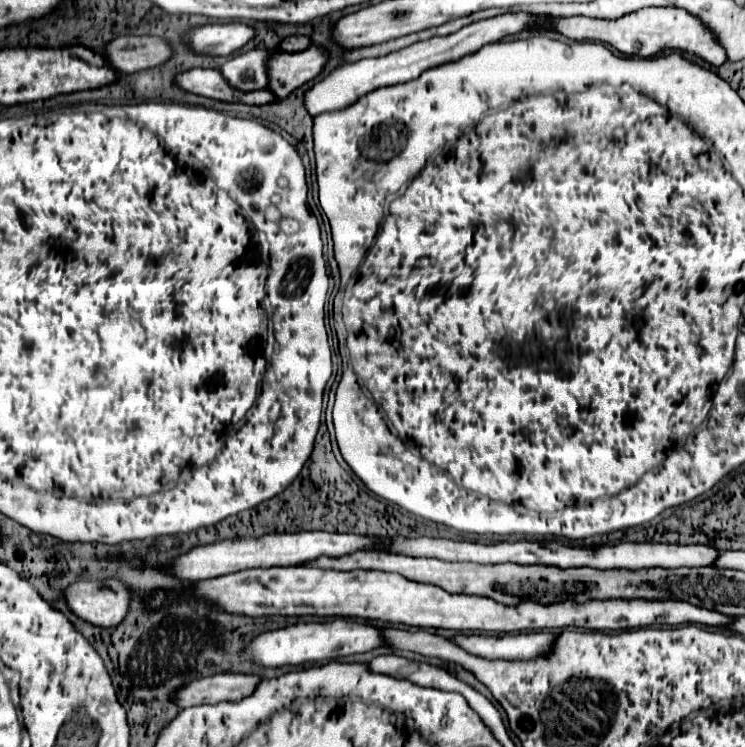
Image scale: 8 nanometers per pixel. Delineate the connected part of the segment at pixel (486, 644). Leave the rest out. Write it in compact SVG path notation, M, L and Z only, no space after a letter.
M533 632L515 636L455 636L453 640L471 654L487 660L533 660L551 650L557 634Z

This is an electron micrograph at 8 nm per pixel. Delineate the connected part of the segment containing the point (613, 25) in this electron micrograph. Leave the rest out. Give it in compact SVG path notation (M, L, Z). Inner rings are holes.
M643 8L617 20L597 20L597 18L585 18L585 16L559 18L555 20L555 26L557 26L555 32L571 40L603 42L617 48L621 54L627 54L627 56L653 58L663 52L691 52L691 54L701 56L705 62L713 66L721 66L727 62L725 48L717 44L717 38L713 36L713 32L705 28L699 16L693 16L681 8Z

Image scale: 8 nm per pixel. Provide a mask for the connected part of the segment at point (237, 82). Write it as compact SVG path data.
M277 50L243 52L243 54L227 60L221 66L221 72L229 80L229 84L233 84L233 88L239 88L241 92L267 88L267 84L269 84L267 62L273 52L277 52Z

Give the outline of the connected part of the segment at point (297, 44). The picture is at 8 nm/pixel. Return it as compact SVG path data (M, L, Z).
M289 36L279 44L279 50L283 52L301 52L311 44L309 36Z

